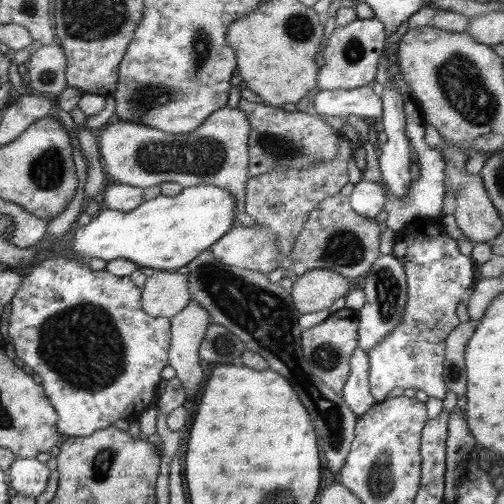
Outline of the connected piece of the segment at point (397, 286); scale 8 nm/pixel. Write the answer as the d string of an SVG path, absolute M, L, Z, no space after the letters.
M379 253L378 259L364 274L362 286L365 302L357 312L359 324L359 346L366 352L373 350L400 323L407 302L407 285L403 262L394 254Z

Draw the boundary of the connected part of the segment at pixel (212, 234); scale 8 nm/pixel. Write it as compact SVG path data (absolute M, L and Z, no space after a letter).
M208 183L183 188L176 196L161 194L154 199L143 200L138 208L126 212L102 207L87 225L71 230L72 252L76 258L87 261L91 258L106 261L126 259L155 271L177 271L192 262L200 252L209 250L214 242L218 242L232 228L235 221L234 207L236 198L228 190Z

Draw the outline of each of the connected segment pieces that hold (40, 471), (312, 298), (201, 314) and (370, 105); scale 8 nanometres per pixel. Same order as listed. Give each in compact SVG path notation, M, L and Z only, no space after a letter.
M16 457L7 470L10 488L18 495L36 498L48 488L51 470L36 458Z
M313 269L306 272L302 277L295 278L295 281L290 294L298 315L329 310L336 300L346 297L350 291L348 280L332 270Z
M196 301L191 302L171 322L171 344L168 352L168 364L176 371L176 377L182 381L186 394L198 390L198 384L204 378L200 366L199 349L204 340L210 314Z
M370 85L350 90L323 90L316 94L310 111L318 116L344 118L348 118L349 114L356 114L373 121L375 118L382 118L382 98L372 91Z

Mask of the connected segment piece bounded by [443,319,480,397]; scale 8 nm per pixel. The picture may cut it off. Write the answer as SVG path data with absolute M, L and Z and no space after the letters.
M470 319L460 323L446 338L443 380L447 390L456 396L466 394L466 346L473 336L479 321Z

